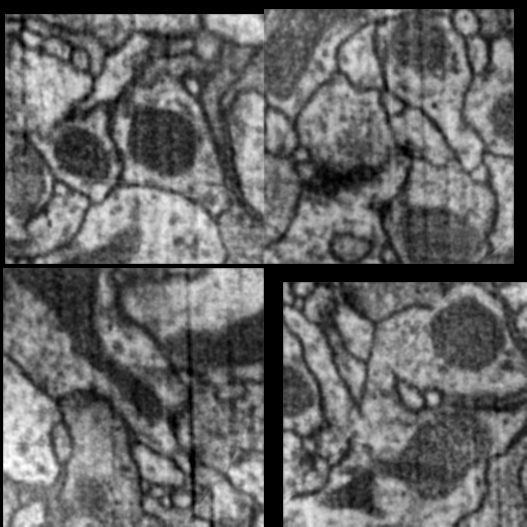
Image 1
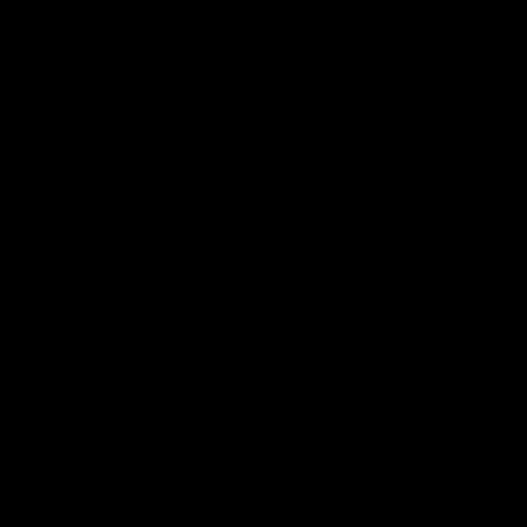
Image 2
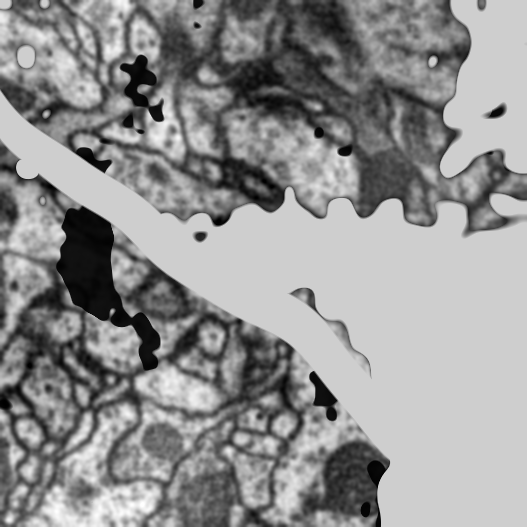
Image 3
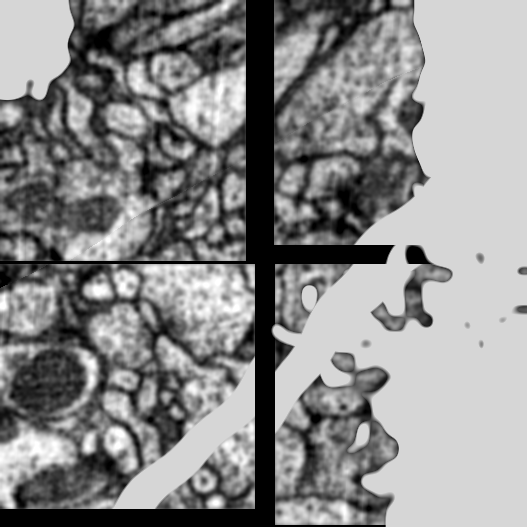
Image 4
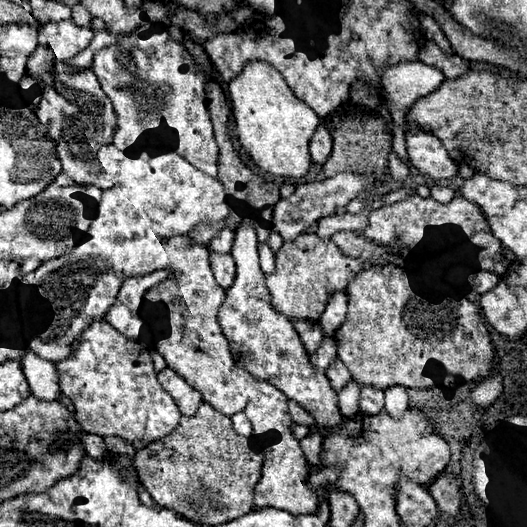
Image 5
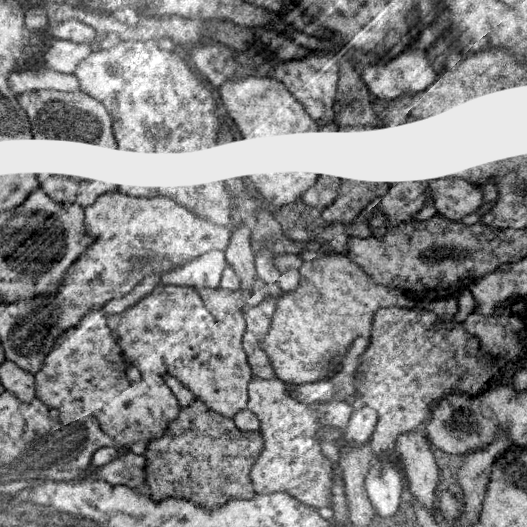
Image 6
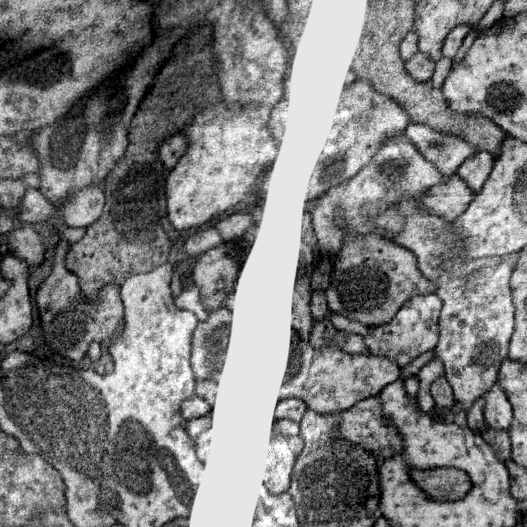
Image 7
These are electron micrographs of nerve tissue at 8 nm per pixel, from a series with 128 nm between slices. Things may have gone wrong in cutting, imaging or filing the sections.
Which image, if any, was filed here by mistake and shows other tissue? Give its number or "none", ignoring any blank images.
none

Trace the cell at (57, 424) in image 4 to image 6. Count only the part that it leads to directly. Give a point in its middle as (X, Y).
(472, 476)

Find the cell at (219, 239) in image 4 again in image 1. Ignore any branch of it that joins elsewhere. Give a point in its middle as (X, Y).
(419, 474)

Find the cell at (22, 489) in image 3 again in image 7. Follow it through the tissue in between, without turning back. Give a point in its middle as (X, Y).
(523, 486)

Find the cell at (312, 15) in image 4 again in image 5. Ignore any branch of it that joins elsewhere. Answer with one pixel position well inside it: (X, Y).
(274, 127)

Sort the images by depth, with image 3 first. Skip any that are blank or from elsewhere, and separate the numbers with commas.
3, 7, 1, 5, 6, 4

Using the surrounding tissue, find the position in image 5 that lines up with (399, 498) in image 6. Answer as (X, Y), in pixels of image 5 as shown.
(377, 473)

